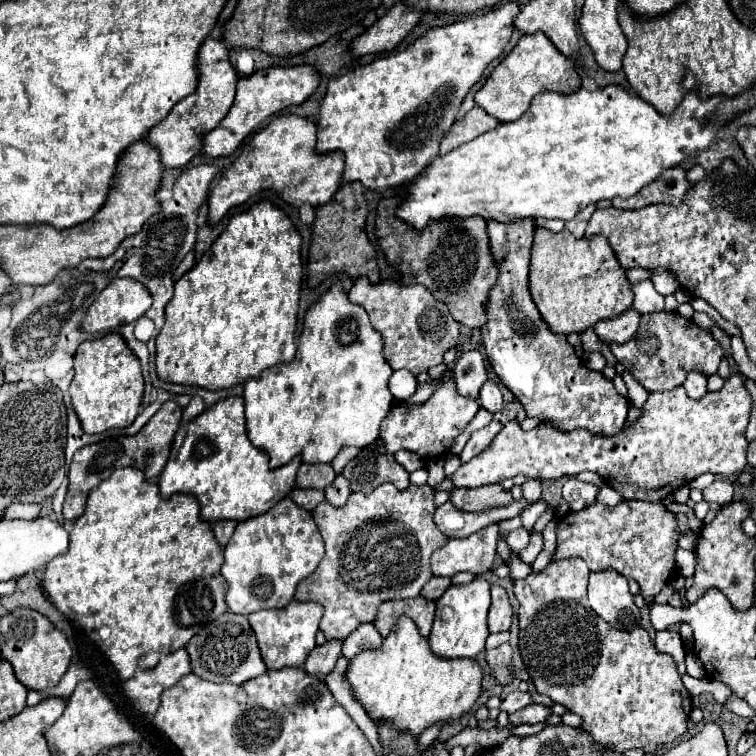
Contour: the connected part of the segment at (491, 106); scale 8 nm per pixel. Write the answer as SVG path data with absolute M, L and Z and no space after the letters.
M535 32L521 36L511 54L491 72L483 88L475 94L475 102L499 122L513 122L527 112L533 96L537 96L539 92L573 92L579 86L581 76L577 74L575 62L563 56L543 32Z

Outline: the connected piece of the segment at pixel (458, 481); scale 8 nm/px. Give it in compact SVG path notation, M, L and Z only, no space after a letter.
M731 374L725 386L719 392L707 392L701 400L693 400L687 396L683 386L677 386L669 392L651 392L647 402L641 406L643 414L623 426L623 430L615 436L593 434L587 428L561 430L549 422L535 426L525 432L517 420L511 420L503 426L503 430L495 436L489 448L485 448L479 456L461 464L461 468L453 474L453 488L477 488L485 484L499 484L503 480L515 478L523 474L525 478L571 478L581 472L599 474L615 492L619 492L625 500L645 500L645 502L661 502L671 492L681 486L687 486L703 472L733 476L743 472L747 466L747 438L745 428L749 422L749 392L743 386L739 374Z

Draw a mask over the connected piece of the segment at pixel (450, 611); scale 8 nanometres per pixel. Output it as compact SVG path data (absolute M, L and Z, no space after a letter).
M475 576L469 584L449 586L445 594L437 600L437 618L433 622L429 644L431 650L441 658L475 658L481 650L485 650L485 640L489 636L487 630L487 610L491 602L489 582L483 576Z

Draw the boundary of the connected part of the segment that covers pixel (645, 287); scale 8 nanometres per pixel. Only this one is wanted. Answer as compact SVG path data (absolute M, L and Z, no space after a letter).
M651 280L635 282L631 288L633 288L633 294L635 294L633 308L635 308L639 314L663 310L663 300L665 300L665 298L653 288L653 282L651 282Z

